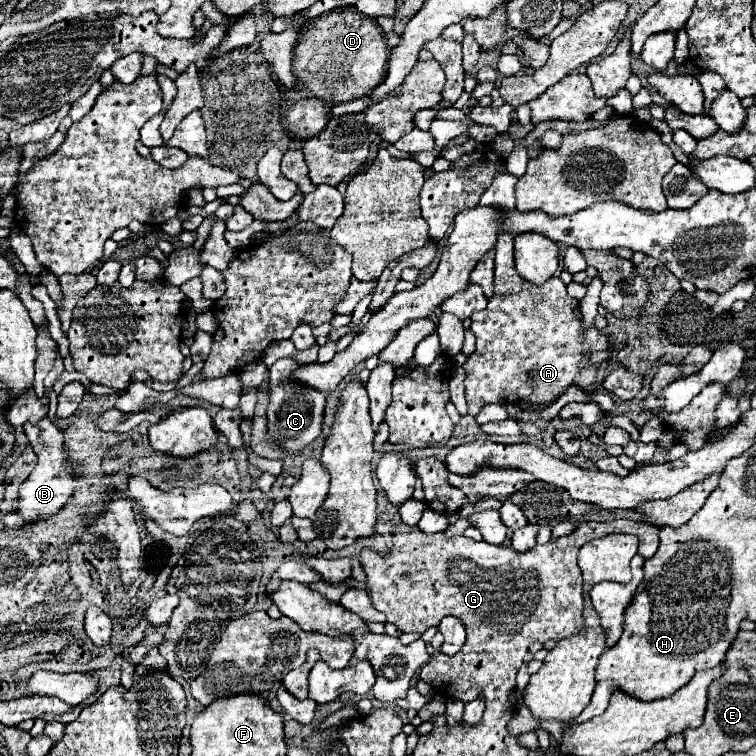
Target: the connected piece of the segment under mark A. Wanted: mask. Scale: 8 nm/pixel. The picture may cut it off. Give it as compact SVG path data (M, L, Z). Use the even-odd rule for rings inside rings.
M501 234L495 250L495 292L485 310L471 314L477 348L463 364L467 372L465 398L469 414L477 416L477 412L491 402L551 404L571 382L591 392L597 366L609 358L607 338L599 334L597 328L583 332L579 302L569 298L561 278L553 276L543 286L537 286L517 274L511 234ZM585 350L591 352L591 358L581 370L579 362Z

